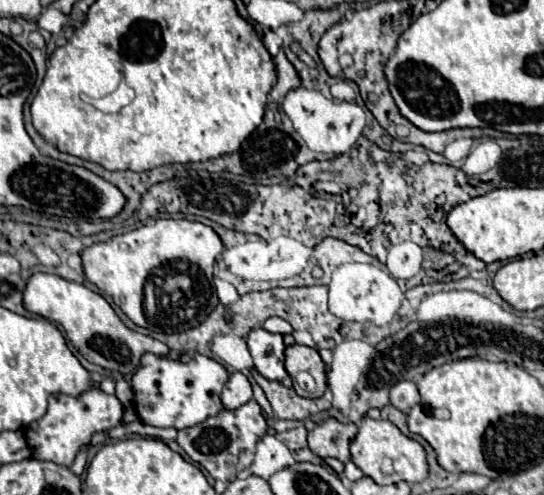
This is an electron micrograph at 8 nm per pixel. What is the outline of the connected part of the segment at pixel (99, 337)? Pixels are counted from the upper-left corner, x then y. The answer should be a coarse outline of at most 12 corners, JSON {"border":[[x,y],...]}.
{"border":[[34,273],[24,307],[90,361],[132,375],[168,347],[80,283]]}

